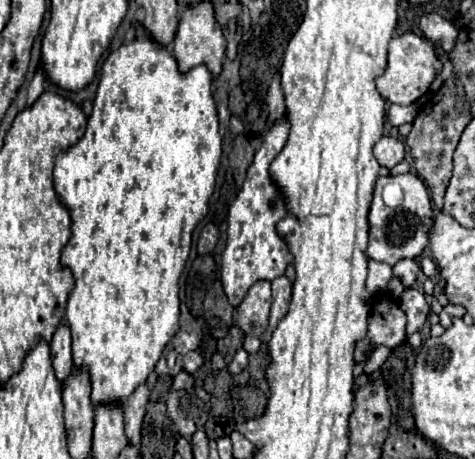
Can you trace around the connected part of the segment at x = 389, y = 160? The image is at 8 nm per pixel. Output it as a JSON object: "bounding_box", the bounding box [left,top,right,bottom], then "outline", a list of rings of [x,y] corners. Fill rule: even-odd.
{"bounding_box":[374,136,404,168],"outline":[[[384,136],[376,146],[374,146],[374,156],[380,162],[380,166],[394,168],[398,162],[404,160],[404,144],[398,138]]]}

